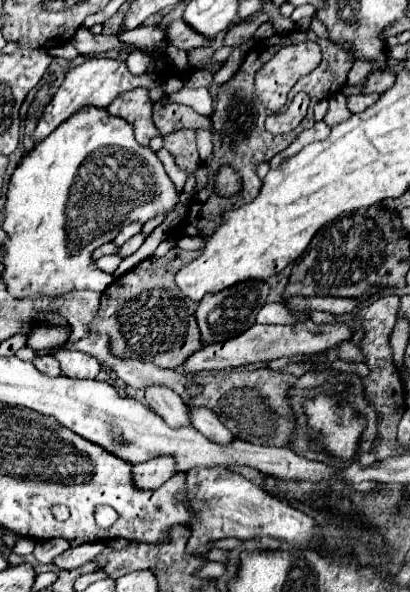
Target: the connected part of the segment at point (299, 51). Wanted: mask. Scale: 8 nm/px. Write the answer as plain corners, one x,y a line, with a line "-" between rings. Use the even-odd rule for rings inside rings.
314,42
284,46
256,76
256,94
266,108
278,112
286,104
290,88
320,64
320,48

